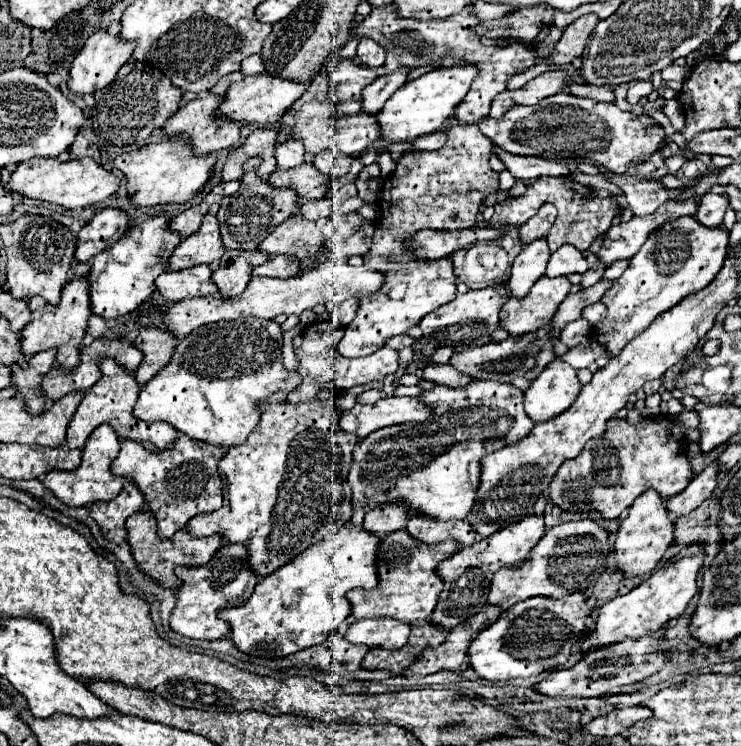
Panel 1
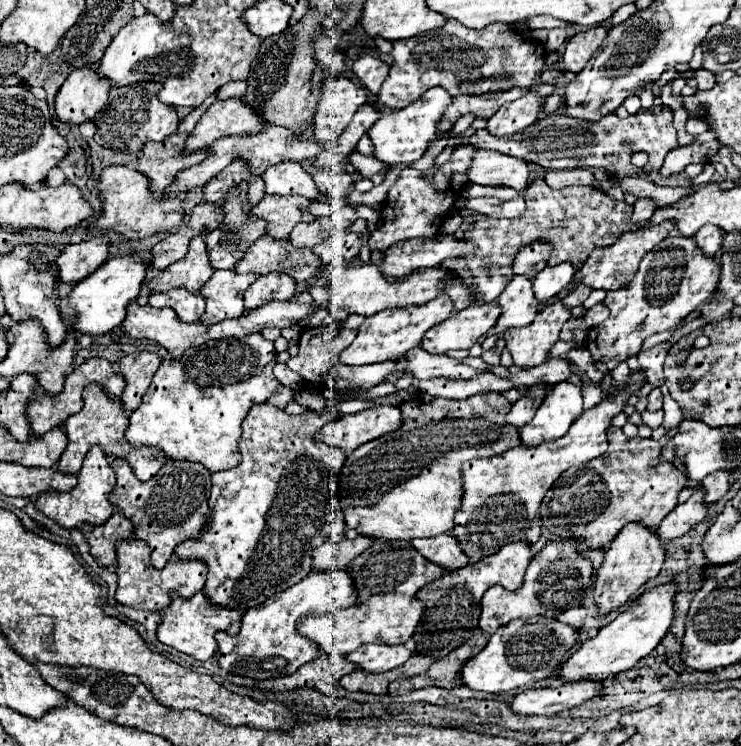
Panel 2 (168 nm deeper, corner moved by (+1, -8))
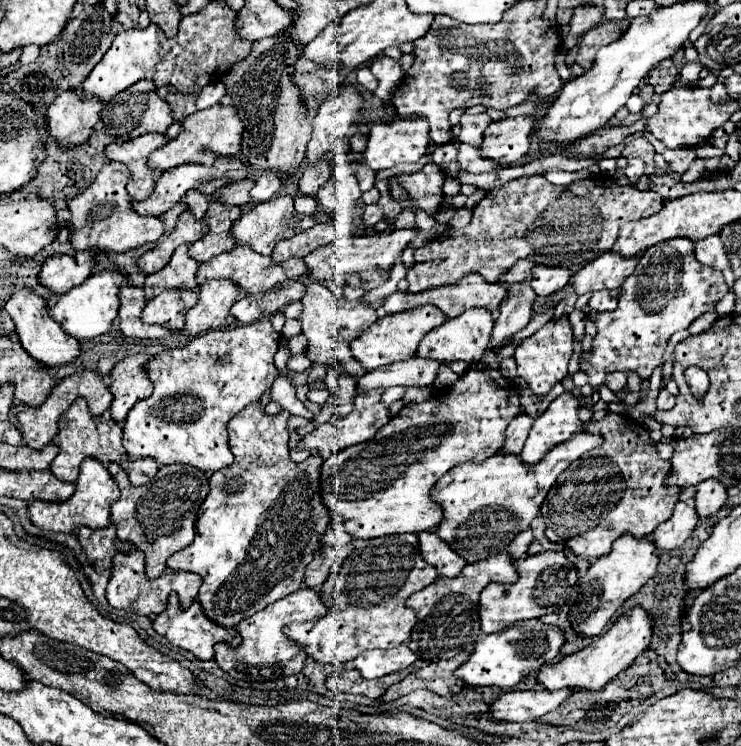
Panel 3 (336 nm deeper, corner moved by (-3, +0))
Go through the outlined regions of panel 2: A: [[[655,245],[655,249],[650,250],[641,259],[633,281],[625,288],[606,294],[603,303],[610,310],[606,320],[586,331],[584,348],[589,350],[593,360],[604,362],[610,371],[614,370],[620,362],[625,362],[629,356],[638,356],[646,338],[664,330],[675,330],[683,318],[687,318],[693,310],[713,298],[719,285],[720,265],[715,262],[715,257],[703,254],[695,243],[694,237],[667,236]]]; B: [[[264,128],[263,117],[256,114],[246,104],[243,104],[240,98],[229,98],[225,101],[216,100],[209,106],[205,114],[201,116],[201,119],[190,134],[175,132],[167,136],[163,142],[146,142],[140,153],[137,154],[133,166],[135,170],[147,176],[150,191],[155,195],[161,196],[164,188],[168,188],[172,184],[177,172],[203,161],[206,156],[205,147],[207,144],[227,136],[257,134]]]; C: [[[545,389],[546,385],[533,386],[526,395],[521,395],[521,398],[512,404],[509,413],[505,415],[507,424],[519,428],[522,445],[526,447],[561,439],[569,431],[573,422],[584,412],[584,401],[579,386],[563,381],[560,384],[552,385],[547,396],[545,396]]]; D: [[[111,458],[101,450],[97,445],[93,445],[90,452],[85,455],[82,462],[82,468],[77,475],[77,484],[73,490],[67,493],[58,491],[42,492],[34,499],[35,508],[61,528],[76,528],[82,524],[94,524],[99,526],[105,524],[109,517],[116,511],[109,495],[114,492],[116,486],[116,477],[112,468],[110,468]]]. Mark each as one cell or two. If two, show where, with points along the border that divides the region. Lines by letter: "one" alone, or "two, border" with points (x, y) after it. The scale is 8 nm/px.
A: one
B: two, border (188, 134), (183, 148), (186, 153), (191, 153), (201, 148), (204, 149)
C: two, border (546, 396), (530, 420), (519, 429)
D: one

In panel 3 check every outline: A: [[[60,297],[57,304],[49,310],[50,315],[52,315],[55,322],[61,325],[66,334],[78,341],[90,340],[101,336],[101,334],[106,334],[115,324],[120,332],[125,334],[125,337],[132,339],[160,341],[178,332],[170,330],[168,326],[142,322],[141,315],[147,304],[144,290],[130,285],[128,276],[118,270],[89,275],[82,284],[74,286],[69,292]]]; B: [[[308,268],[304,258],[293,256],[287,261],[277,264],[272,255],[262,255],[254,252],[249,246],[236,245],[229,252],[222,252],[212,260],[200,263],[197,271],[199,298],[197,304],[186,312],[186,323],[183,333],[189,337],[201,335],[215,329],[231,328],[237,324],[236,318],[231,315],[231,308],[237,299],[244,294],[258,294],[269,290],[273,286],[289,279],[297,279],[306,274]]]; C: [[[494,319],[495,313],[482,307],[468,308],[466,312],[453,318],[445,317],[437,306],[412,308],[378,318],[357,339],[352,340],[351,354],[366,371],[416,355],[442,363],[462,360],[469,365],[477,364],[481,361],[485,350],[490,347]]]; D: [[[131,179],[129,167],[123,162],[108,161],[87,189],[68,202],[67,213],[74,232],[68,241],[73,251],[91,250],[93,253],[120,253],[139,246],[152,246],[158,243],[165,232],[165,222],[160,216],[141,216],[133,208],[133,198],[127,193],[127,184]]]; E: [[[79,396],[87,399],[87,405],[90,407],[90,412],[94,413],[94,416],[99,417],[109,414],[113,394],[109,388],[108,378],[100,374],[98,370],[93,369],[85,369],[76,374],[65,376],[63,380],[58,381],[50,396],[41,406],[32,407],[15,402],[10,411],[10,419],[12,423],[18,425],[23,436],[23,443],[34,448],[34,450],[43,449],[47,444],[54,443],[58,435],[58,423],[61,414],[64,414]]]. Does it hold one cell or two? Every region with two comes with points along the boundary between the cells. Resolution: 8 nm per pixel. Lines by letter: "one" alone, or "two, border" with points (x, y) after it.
A: two, border (128, 284), (118, 292), (120, 306), (117, 312), (116, 323)
B: two, border (199, 286), (208, 278), (227, 278), (232, 279), (245, 293)
C: two, border (448, 318), (438, 326), (433, 327), (420, 340), (416, 347), (416, 354)
D: one
E: one

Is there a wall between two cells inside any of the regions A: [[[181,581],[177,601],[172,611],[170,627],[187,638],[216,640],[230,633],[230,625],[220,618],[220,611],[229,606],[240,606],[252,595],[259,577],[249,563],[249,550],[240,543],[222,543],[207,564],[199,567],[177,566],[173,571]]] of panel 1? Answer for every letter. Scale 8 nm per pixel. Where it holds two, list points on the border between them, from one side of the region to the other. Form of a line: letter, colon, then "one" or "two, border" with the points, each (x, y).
A: one

